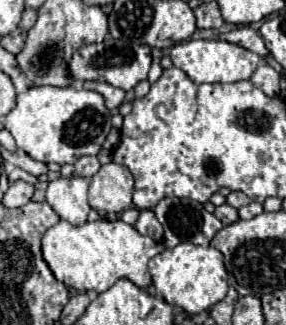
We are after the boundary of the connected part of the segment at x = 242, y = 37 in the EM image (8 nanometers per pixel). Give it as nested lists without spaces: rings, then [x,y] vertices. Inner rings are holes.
[[[239,27],[239,29],[231,31],[231,33],[219,35],[219,39],[229,41],[229,43],[237,43],[237,45],[241,45],[241,47],[245,47],[245,49],[261,55],[261,57],[267,55],[267,49],[263,45],[263,39],[251,27]]]

